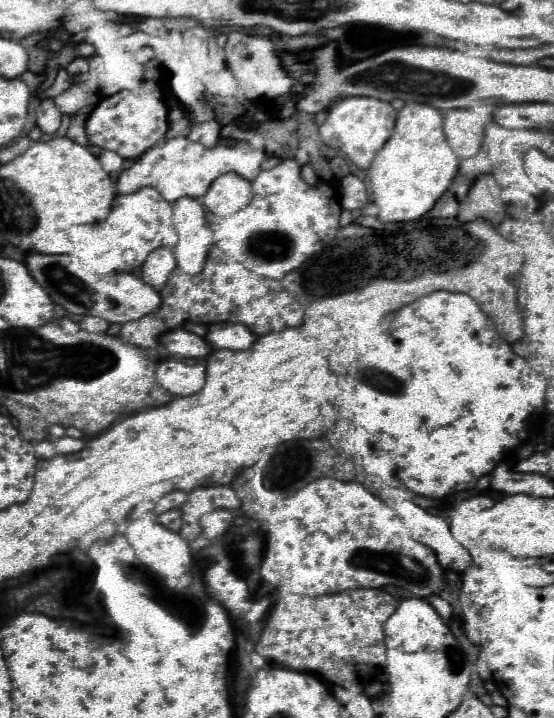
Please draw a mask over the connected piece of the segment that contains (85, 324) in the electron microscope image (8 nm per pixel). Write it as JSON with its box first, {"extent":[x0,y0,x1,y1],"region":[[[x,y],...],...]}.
{"extent":[80,316,110,332],"region":[[[86,316],[80,322],[80,328],[82,330],[88,330],[88,332],[106,332],[108,326],[110,326],[110,322],[106,322],[102,318],[96,318],[96,316]]]}

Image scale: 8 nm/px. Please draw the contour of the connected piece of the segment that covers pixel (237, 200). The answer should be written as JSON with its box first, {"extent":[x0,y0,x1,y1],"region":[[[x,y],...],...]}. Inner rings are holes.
{"extent":[198,174,252,216],"region":[[[224,174],[214,180],[212,188],[198,198],[204,208],[216,216],[230,216],[246,208],[252,200],[252,184],[236,174]]]}

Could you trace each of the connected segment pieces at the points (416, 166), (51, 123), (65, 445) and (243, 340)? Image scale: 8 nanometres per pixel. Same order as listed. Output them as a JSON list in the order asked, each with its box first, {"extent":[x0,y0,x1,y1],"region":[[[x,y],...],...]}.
[{"extent":[368,104,458,223],"region":[[[406,104],[398,112],[394,134],[388,138],[388,142],[382,146],[372,166],[368,168],[372,200],[380,210],[378,218],[382,222],[407,223],[424,216],[434,206],[436,198],[440,198],[450,188],[456,172],[458,172],[458,156],[452,152],[452,148],[446,142],[442,112],[430,104]]]},{"extent":[36,100,62,134],"region":[[[42,100],[40,106],[36,108],[38,128],[40,128],[44,134],[54,134],[54,132],[60,128],[60,120],[62,120],[62,114],[58,112],[56,104],[54,104],[52,100]]]},{"extent":[56,436,86,454],"region":[[[64,436],[64,438],[60,438],[56,442],[56,452],[58,454],[74,454],[74,452],[80,452],[84,446],[86,446],[84,440],[76,440],[76,438]]]},{"extent":[206,324,258,350],"region":[[[210,324],[206,340],[216,348],[248,350],[258,340],[258,336],[252,334],[244,324]]]}]

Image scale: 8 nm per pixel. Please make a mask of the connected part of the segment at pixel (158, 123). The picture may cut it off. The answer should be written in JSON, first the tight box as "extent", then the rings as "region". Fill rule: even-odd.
{"extent":[86,90,166,160],"region":[[[122,90],[112,96],[104,96],[86,118],[86,134],[90,144],[112,150],[126,160],[136,160],[166,136],[166,104],[152,92],[132,94]]]}

